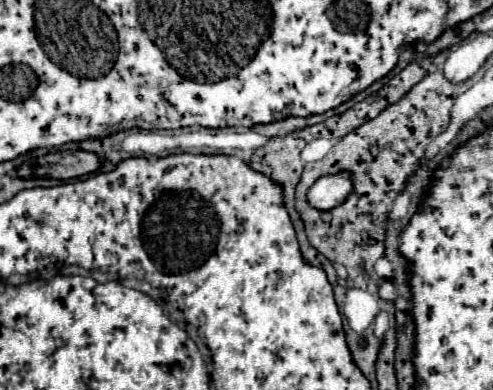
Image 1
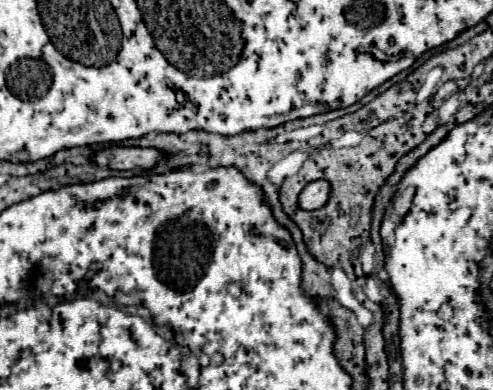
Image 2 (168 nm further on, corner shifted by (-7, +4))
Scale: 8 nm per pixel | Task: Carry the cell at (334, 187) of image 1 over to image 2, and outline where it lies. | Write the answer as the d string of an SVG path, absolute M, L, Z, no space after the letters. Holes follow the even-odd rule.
M316 180L306 184L306 188L298 196L298 206L302 210L318 210L328 202L330 184L326 180Z

